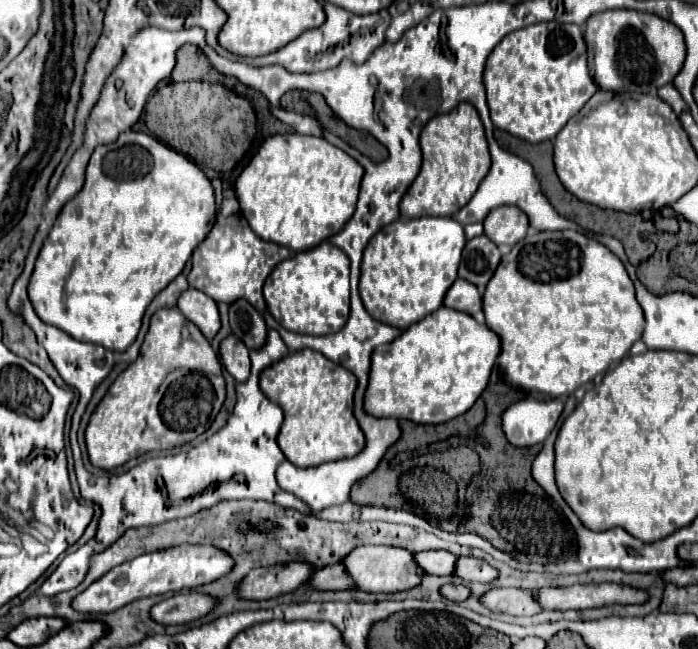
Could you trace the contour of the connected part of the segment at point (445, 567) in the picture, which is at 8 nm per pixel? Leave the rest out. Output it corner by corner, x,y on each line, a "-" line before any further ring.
424,551
414,555
420,567
430,575
452,575
456,571
458,557
450,551

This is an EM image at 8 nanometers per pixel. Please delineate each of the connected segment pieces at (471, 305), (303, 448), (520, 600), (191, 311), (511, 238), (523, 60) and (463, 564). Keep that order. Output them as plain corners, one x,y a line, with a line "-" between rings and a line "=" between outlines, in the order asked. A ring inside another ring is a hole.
456,279
444,297
444,305
468,315
476,315
482,311
482,295
478,293
476,285
=
312,349
296,351
262,371
260,389
284,409
284,425
278,445
296,467
314,467
328,461
348,459
366,447
364,431
354,417
354,393
358,379
342,365
328,361
=
492,589
482,601
490,611
506,615
538,615
544,611
532,591
524,589
=
198,289
184,291
178,297
178,309
188,321
192,321
204,333
204,337
208,341
212,341
222,327
216,301
204,293
200,293
=
496,207
484,219
484,231
488,239
494,241
502,255
526,237
528,227
528,217
518,207
=
556,21
508,33
486,61
484,85
492,123
528,143
556,139
562,127
598,91
588,71
582,27
558,25
=
460,557
460,571
454,573
464,581
480,581
480,583
494,583
500,577
500,571
476,557

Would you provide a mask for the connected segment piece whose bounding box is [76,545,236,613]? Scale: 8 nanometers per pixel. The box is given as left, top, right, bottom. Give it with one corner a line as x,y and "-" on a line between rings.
176,545
162,551
140,555
116,569
108,571
100,581
92,583
80,597
76,597
76,611
82,613
110,613
116,611
136,599
162,595
162,593
176,593
182,589
196,589
200,585
218,581
226,577
234,569
234,557
218,549
214,545

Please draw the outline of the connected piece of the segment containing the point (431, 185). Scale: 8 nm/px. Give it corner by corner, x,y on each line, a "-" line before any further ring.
460,103
450,113
432,117
426,123
426,127
422,129
420,147
422,147
422,155
424,155
422,169
420,169
418,177
414,179
414,183
410,185
410,189
406,191
406,197
400,203
400,213
402,213
402,217
426,217
426,215
448,215
448,217
452,217
472,199
480,181
490,171
490,149
486,143
484,125
478,117
478,111
470,103

